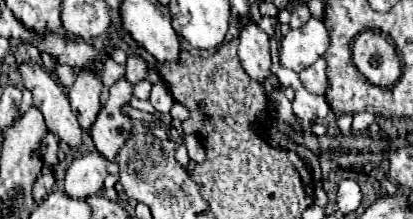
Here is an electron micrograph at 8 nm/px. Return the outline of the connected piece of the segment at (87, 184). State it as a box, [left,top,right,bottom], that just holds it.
[65,152,107,198]

